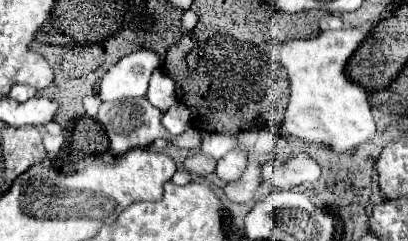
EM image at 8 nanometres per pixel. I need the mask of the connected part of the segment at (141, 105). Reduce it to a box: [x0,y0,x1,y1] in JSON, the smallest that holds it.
[95,98,167,154]

